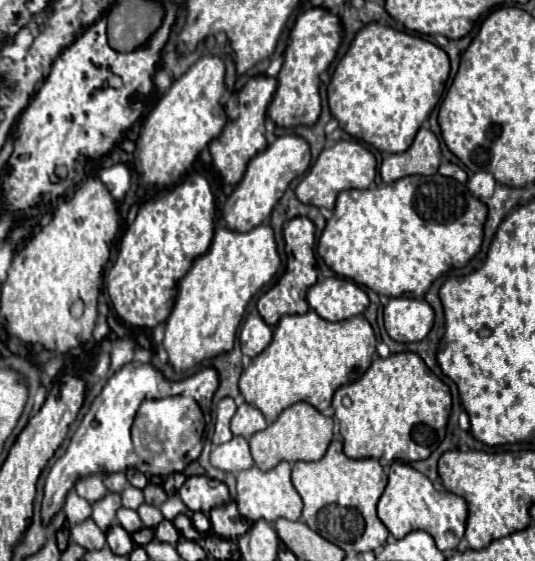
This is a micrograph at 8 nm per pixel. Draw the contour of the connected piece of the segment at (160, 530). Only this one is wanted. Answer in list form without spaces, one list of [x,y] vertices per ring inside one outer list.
[[[162,521],[162,523],[154,529],[154,533],[156,533],[156,537],[158,537],[160,541],[170,543],[170,545],[176,545],[176,543],[178,543],[178,539],[180,539],[178,529],[176,529],[170,521]]]

